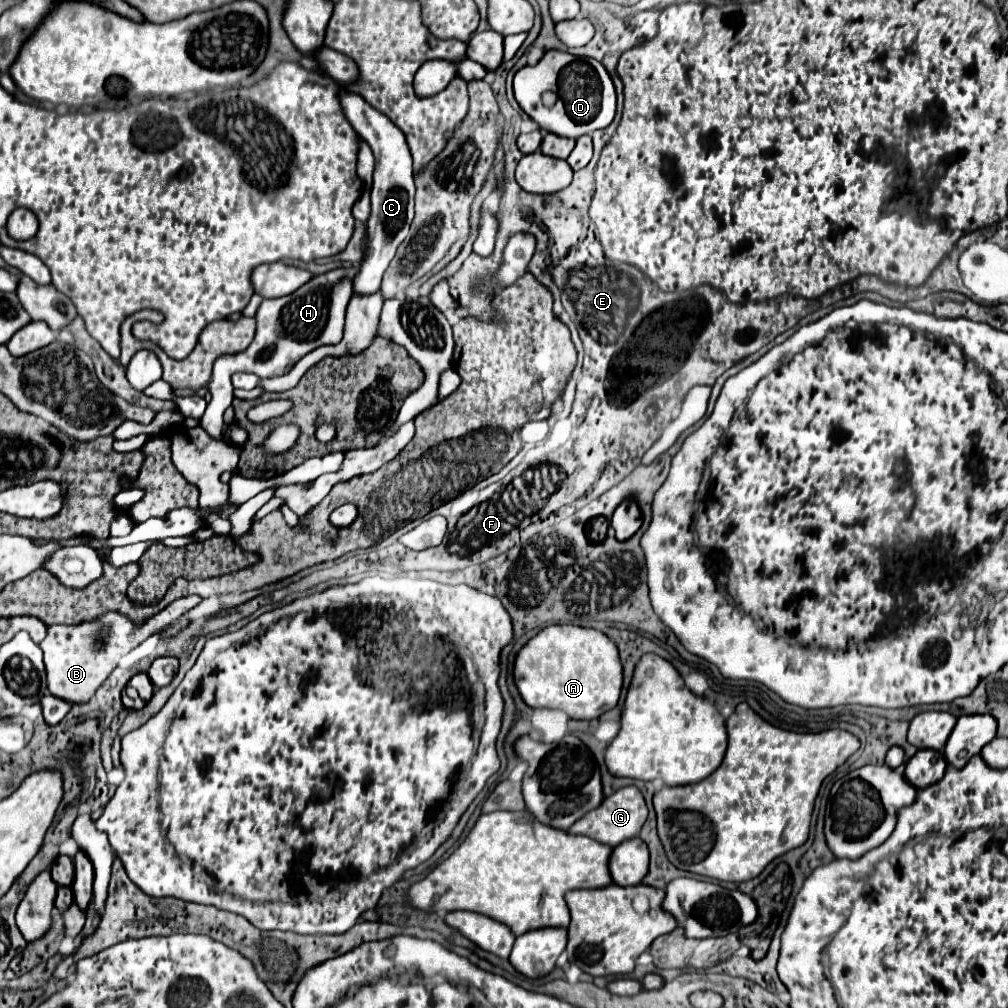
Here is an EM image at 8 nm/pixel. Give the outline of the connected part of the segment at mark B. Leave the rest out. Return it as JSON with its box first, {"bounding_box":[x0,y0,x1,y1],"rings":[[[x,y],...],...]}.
{"bounding_box":[39,596,201,704],"rings":[[[185,596],[169,606],[165,606],[161,612],[149,616],[141,624],[129,620],[129,616],[121,612],[105,612],[97,620],[87,620],[81,624],[55,624],[49,626],[45,640],[39,644],[45,654],[45,668],[47,668],[47,688],[53,696],[63,698],[73,704],[87,702],[95,690],[103,684],[103,680],[111,674],[111,670],[117,666],[123,654],[137,648],[147,636],[161,632],[169,622],[179,618],[183,612],[191,610],[201,602],[199,596]]]}

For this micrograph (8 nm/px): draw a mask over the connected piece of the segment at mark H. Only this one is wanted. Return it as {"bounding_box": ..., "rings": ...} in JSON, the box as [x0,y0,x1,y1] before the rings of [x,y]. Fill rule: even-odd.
{"bounding_box":[201,262,361,438],"rings":[[[361,262],[351,268],[335,268],[325,274],[313,276],[309,284],[303,284],[297,292],[273,300],[263,300],[257,310],[257,334],[255,340],[249,344],[247,350],[237,352],[233,356],[219,356],[213,366],[213,380],[209,382],[211,402],[201,418],[201,428],[213,436],[221,438],[225,432],[223,412],[231,406],[234,399],[233,386],[251,390],[257,386],[259,378],[273,378],[285,374],[301,356],[307,352],[323,346],[323,344],[337,344],[343,336],[343,322],[345,322],[345,308],[353,294],[353,276],[357,276],[357,268]],[[235,372],[251,372],[251,374],[235,374]],[[231,380],[233,380],[233,385]]]}

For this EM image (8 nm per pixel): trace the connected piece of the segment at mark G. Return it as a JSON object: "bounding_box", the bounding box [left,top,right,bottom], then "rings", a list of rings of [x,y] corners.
{"bounding_box":[569,786,647,846],"rings":[[[625,786],[625,788],[617,790],[615,794],[607,796],[597,810],[593,810],[593,812],[585,814],[581,820],[577,820],[569,828],[569,832],[573,832],[573,834],[585,834],[585,836],[589,836],[593,840],[599,840],[603,844],[617,846],[617,844],[621,844],[621,842],[625,842],[629,838],[639,836],[645,820],[647,820],[647,806],[645,806],[643,794],[639,792],[637,786]]]}

